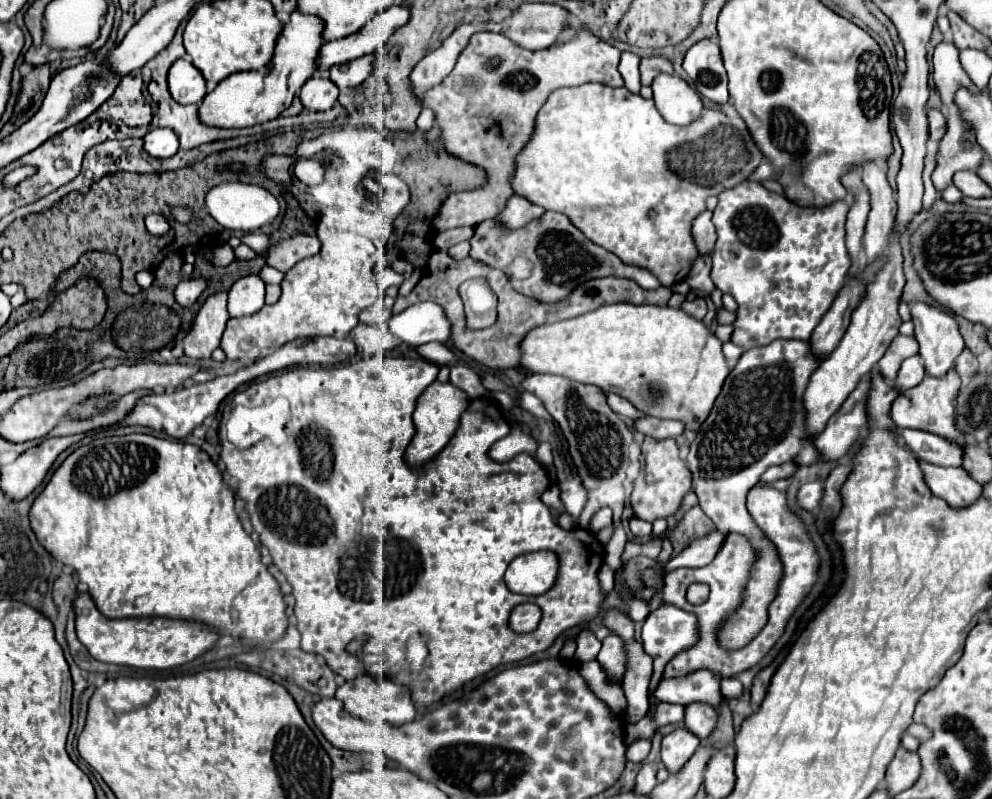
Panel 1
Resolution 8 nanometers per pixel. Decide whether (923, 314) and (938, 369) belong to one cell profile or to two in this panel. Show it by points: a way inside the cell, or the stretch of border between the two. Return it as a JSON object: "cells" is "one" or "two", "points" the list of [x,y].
{"cells":"one","points":[[933,344],[931,355],[937,369]]}

